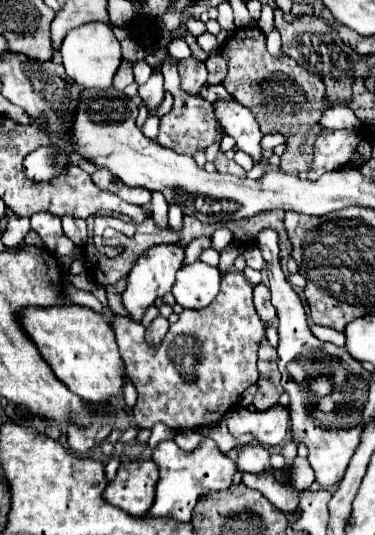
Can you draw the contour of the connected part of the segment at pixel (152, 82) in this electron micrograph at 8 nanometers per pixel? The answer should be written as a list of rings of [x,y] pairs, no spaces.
[[[155,71],[151,75],[151,79],[139,87],[139,97],[147,103],[149,109],[157,107],[161,101],[163,101],[163,95],[165,95],[165,89],[163,89],[163,75],[161,71]]]

